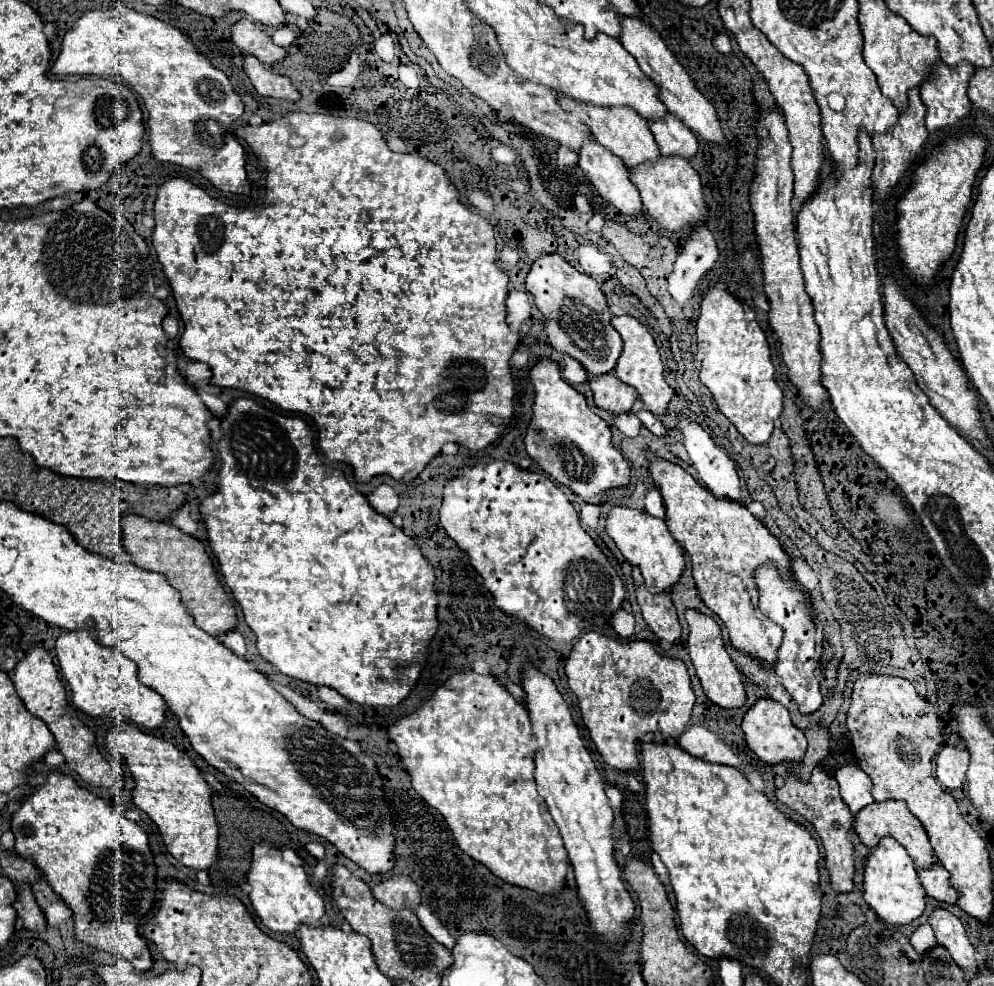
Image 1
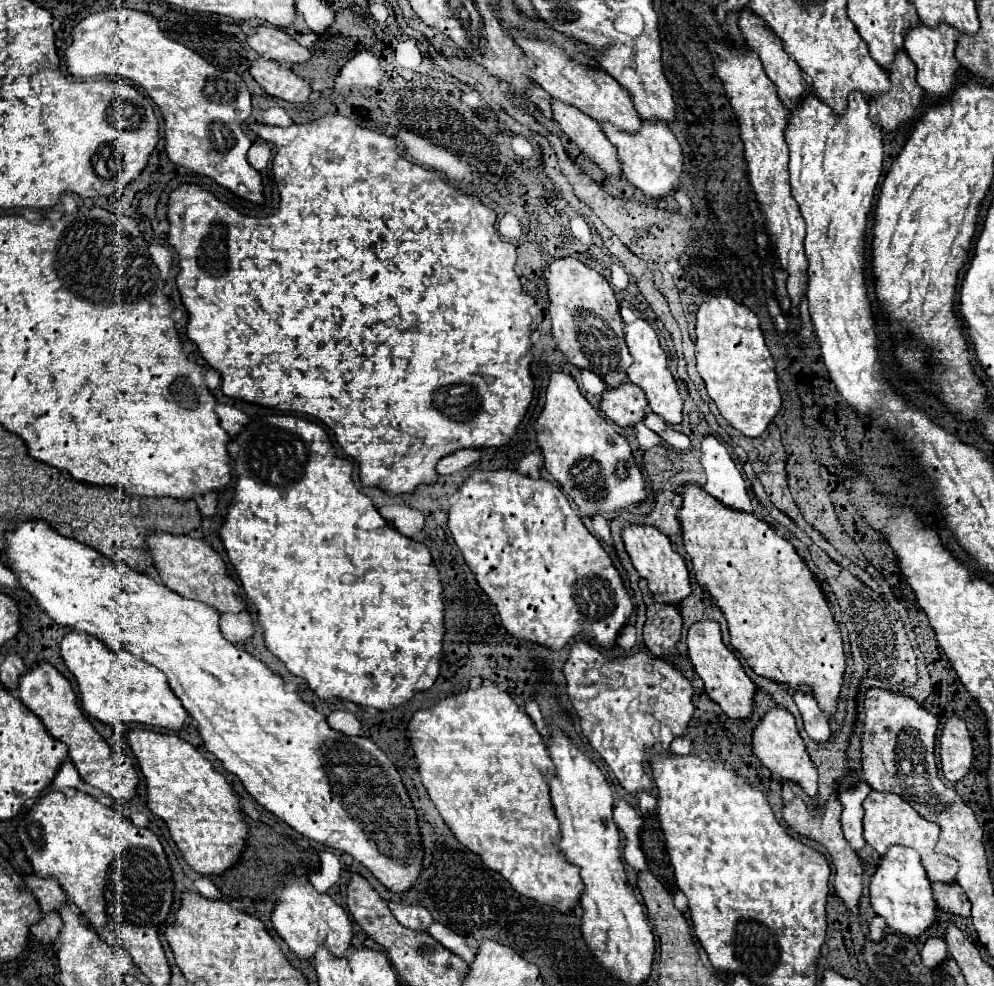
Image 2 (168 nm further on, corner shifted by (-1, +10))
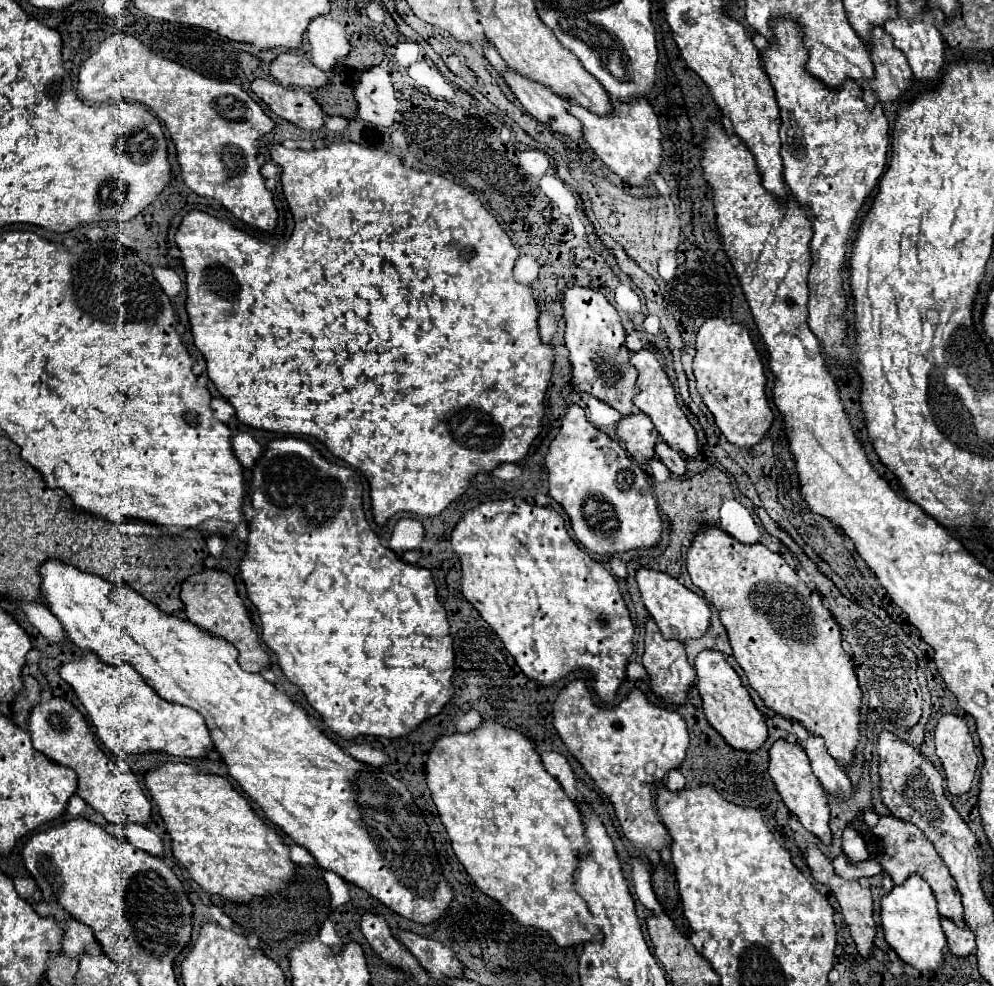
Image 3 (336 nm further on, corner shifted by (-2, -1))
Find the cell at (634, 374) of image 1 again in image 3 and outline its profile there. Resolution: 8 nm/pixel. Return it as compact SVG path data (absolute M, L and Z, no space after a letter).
M641 350L637 354L631 354L631 364L637 368L639 378L637 378L637 386L641 388L641 392L633 398L633 404L651 418L651 422L655 424L657 432L661 434L663 442L669 444L671 448L679 450L681 454L685 454L687 458L695 458L699 454L699 444L697 444L697 436L693 426L689 424L685 412L679 408L677 400L675 400L675 390L671 380L667 378L667 374L663 372L661 364L657 362L655 354L651 350Z

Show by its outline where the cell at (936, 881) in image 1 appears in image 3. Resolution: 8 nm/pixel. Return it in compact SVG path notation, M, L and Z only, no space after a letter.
M941 920L943 924L943 932L947 936L949 942L949 952L957 958L967 958L975 952L975 936L973 932L965 926L965 928L957 928L951 920Z

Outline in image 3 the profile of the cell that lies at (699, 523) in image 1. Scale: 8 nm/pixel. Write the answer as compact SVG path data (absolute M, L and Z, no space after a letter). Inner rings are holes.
M717 526L703 528L705 532L695 534L687 552L687 570L705 600L719 610L719 618L729 634L733 658L743 668L749 686L761 696L767 708L787 720L803 724L809 734L821 736L827 752L837 760L837 764L841 768L849 768L855 760L855 748L861 738L859 714L863 694L857 684L853 662L843 650L841 628L833 614L823 604L821 596L811 590L779 554L769 552L767 546L741 544L731 536L725 536ZM757 600L761 600L761 608L755 606Z

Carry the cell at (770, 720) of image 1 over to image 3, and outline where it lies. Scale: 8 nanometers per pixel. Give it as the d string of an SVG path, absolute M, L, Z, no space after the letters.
M777 740L771 750L769 750L769 774L777 786L777 792L781 794L783 804L789 808L789 812L793 816L799 818L799 822L811 832L815 834L825 846L831 846L831 830L829 830L829 804L827 804L827 796L821 788L821 784L817 784L817 778L811 772L811 764L809 758L805 754L803 748L799 748L797 744L789 744L787 740Z

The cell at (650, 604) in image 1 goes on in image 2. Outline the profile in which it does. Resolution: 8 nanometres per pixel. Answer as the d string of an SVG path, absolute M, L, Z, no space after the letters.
M640 579L640 591L646 603L646 623L644 623L644 643L654 655L676 653L676 643L680 641L682 617L676 605L666 605L654 601L648 583Z

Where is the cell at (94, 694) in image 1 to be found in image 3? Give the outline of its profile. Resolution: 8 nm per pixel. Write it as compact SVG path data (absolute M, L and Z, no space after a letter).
M95 654L67 662L61 678L75 690L85 706L97 736L115 754L149 754L163 752L179 758L205 758L213 750L209 728L199 712L171 704L153 692L149 684L129 664L105 664Z

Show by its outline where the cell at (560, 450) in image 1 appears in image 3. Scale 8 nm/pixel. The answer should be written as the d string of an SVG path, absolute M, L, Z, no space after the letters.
M579 406L567 408L563 426L561 426L557 438L549 446L545 464L549 470L549 496L557 504L561 504L561 508L567 512L573 534L589 552L613 558L613 556L619 556L629 550L653 548L659 544L661 532L663 532L663 520L659 516L657 500L653 498L653 494L649 490L649 476L627 454L627 450L619 442L611 440L605 432L597 430L591 422L587 422L583 408L579 408Z

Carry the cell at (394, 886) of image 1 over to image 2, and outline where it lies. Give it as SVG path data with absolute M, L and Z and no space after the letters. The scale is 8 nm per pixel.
M388 901L388 907L394 913L394 917L400 923L404 923L406 927L428 929L428 925L432 923L432 915L420 903L396 903L396 901Z

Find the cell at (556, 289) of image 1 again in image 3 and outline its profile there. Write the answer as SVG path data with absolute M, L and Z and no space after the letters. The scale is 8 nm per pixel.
M573 286L565 292L563 298L563 308L565 308L565 346L569 350L569 362L573 368L573 382L577 388L583 392L599 398L601 402L609 404L611 408L619 410L621 416L633 414L633 396L637 394L637 370L629 364L629 350L625 346L625 330L621 326L619 314L615 308L609 304L609 300L599 292L599 290L589 290L581 286Z

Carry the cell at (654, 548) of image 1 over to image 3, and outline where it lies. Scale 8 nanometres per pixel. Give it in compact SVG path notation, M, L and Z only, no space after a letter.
M647 568L637 572L637 584L641 590L641 602L645 604L649 616L659 626L663 638L687 642L691 638L701 638L707 632L709 620L711 620L711 608L705 602L705 598L701 598L695 592L681 586L675 578L663 574L663 572L647 570Z

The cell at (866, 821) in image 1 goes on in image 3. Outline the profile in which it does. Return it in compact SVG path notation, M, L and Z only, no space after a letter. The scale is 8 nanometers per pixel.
M881 816L879 824L873 828L873 834L879 838L879 854L877 856L881 858L881 864L883 864L885 872L893 878L893 882L899 886L911 874L919 874L927 884L931 884L935 898L937 898L937 904L939 904L941 916L953 920L953 924L963 928L965 920L963 920L961 896L953 884L953 876L949 874L949 868L945 868L943 860L937 856L933 842L921 830L917 830L917 826L903 822L895 816Z

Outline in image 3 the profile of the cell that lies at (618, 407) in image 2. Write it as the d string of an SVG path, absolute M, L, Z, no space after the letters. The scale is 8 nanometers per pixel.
M633 412L633 416L621 418L617 424L617 436L625 442L627 452L637 460L639 464L647 464L655 458L655 444L659 440L659 434L653 428L653 422L643 412Z

